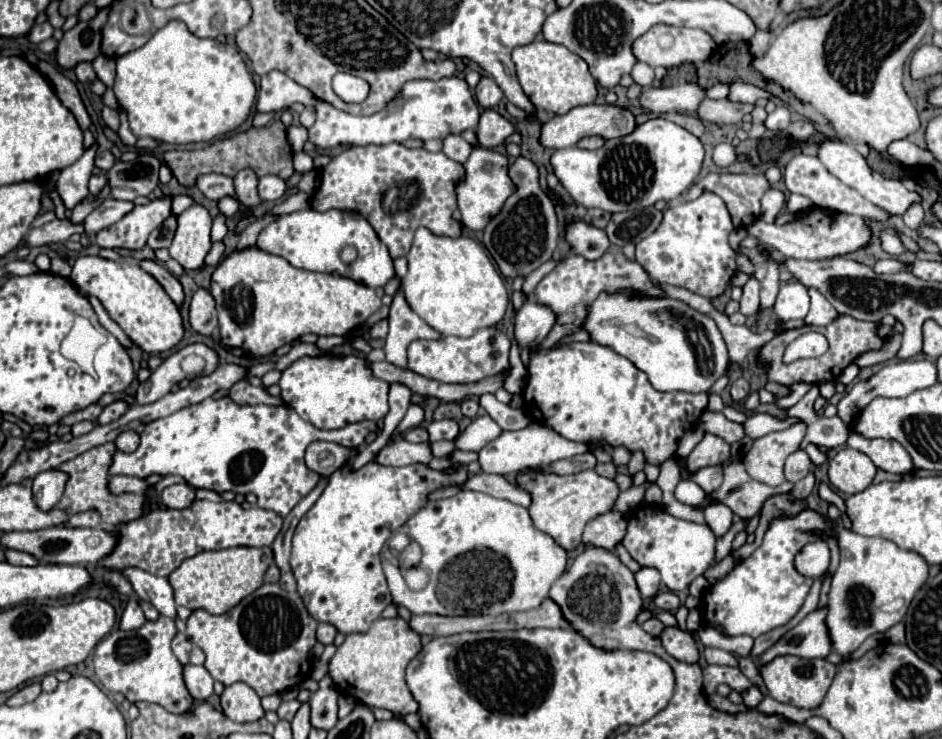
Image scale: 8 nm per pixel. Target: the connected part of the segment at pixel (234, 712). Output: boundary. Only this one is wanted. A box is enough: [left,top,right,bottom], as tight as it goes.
[220,682,264,722]

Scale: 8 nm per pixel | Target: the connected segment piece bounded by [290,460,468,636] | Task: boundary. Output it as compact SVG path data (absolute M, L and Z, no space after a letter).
M370 460L360 470L342 464L332 472L316 504L298 522L292 540L292 572L312 618L336 626L344 636L366 632L392 602L380 562L382 546L394 530L424 508L430 492L460 486L466 478L464 468L446 474L432 470L428 464L394 468L376 464L376 460Z

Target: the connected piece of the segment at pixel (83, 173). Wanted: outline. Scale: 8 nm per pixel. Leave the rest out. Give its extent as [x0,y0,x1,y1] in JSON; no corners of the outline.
[58,146,96,210]

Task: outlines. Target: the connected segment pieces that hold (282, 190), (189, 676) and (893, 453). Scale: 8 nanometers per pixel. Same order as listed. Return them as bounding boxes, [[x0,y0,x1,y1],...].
[[258,176,286,202],[184,664,214,702],[848,430,914,476]]

